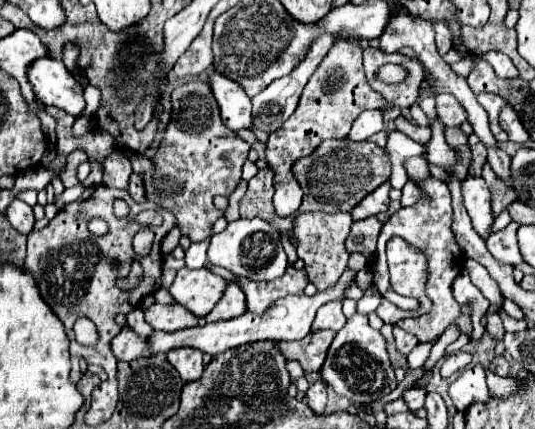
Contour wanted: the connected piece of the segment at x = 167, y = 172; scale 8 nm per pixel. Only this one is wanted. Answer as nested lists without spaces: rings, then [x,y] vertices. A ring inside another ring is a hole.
[[[188,80],[186,84],[180,84],[172,90],[172,118],[164,130],[164,138],[160,140],[158,152],[152,158],[154,170],[142,174],[146,200],[152,200],[154,204],[170,210],[176,216],[176,224],[182,232],[182,236],[188,236],[190,242],[206,240],[210,236],[210,230],[214,222],[224,214],[214,206],[214,196],[230,196],[232,190],[240,184],[242,164],[246,162],[246,156],[250,152],[250,144],[236,136],[232,130],[224,128],[224,122],[220,120],[220,108],[212,96],[208,80]]]

